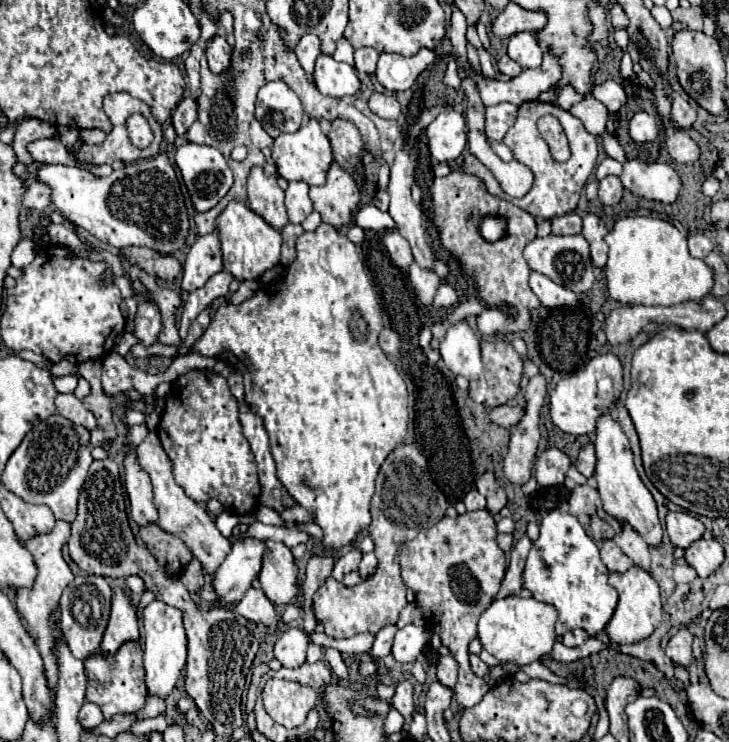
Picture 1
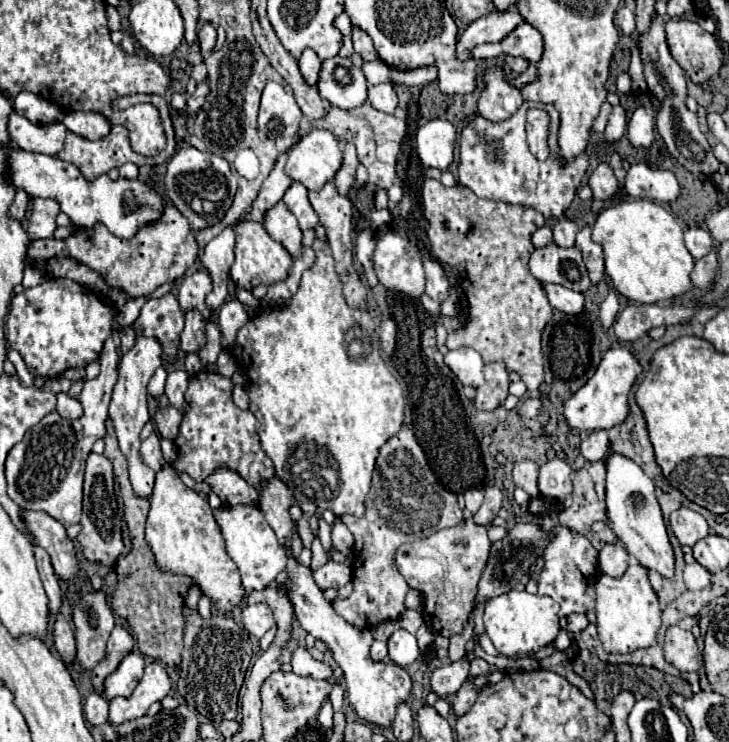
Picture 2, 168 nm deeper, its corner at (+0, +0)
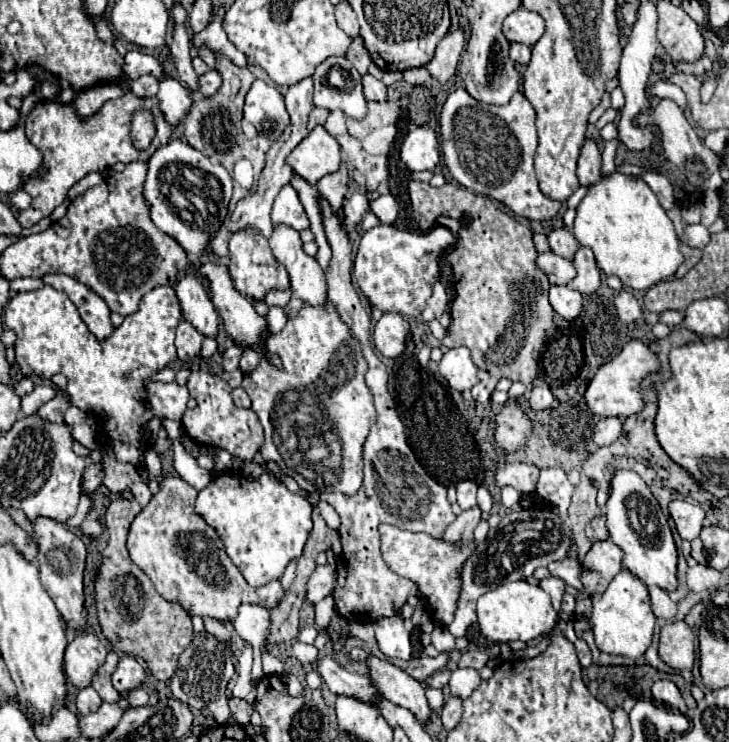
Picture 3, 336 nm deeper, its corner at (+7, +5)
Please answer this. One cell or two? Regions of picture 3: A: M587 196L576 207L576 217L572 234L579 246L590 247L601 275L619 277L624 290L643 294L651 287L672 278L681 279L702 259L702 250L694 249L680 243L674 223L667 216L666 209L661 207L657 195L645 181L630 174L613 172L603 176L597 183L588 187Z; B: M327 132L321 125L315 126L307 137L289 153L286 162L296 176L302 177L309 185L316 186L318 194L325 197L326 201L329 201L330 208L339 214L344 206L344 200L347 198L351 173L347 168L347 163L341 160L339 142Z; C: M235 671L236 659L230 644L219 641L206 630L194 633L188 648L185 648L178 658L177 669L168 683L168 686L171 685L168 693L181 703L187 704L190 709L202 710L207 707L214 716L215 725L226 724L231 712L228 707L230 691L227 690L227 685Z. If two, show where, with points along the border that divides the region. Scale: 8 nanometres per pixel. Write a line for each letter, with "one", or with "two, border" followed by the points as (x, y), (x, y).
A: two, border (680, 243), (678, 246), (683, 262), (674, 272), (674, 277)
B: two, border (342, 161), (334, 171), (325, 174), (316, 185)
C: one

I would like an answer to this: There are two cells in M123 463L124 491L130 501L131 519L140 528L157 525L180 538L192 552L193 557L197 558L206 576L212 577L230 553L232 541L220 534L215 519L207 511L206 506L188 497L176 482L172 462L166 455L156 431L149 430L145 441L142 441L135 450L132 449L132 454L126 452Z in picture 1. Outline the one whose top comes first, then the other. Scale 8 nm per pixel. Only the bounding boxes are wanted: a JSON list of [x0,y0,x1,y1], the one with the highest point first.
[[135,430,231,577],[122,450,159,527]]

